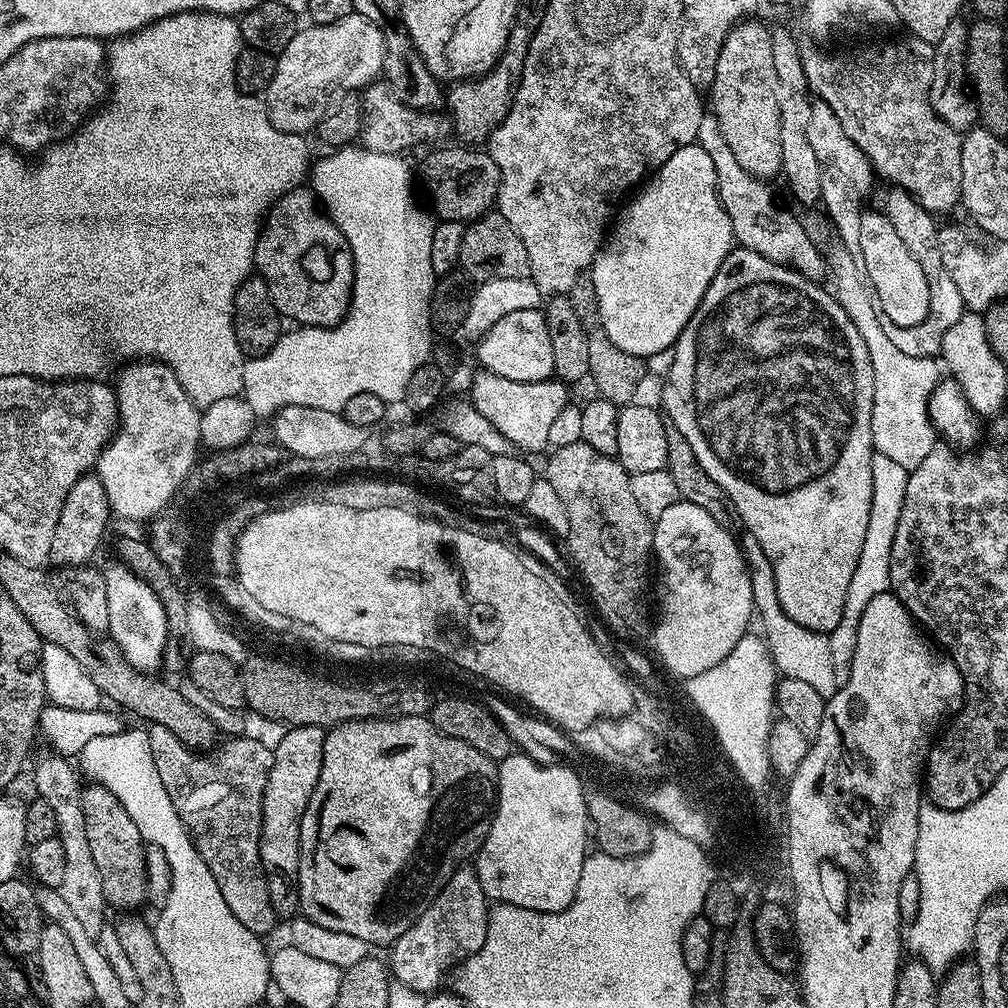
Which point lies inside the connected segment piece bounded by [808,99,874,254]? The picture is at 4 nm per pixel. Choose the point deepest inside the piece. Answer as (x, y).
(845, 173)

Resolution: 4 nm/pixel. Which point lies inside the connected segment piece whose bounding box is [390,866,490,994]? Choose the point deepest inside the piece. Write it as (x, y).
(453, 927)

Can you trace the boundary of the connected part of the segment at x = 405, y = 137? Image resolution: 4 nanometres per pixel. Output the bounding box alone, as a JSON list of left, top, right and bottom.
[358,82,450,153]

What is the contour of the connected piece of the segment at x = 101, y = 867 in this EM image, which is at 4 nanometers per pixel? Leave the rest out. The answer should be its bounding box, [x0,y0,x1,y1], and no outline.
[81,782,147,910]

